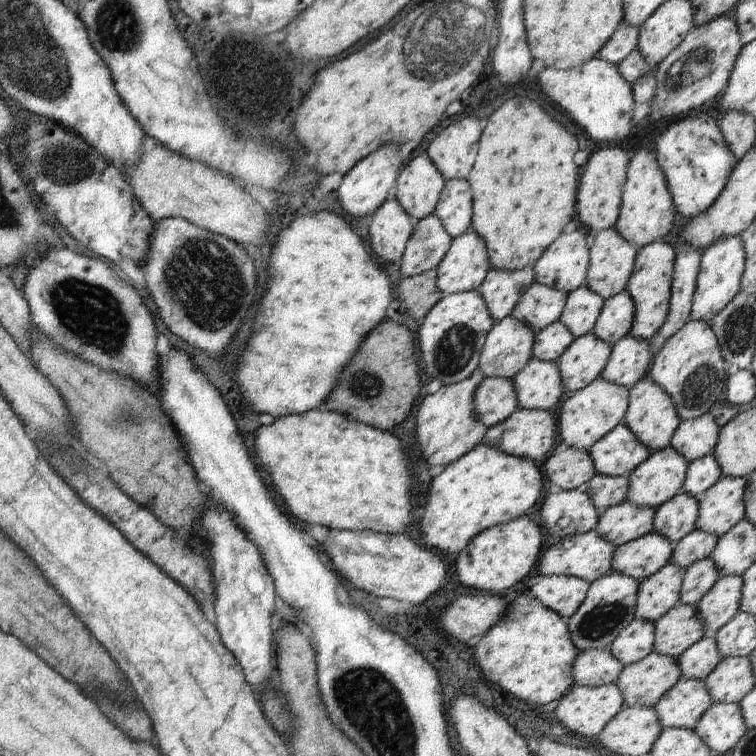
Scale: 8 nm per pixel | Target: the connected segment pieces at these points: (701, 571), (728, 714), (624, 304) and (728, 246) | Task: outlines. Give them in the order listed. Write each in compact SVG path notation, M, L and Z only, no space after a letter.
M712 558L692 564L684 571L679 604L697 606L718 580L718 568Z
M712 704L700 718L695 732L713 754L730 752L747 732L740 704Z
M620 292L604 302L592 333L600 340L608 342L610 346L614 346L630 333L634 312L634 302L628 292Z
M739 235L716 238L716 242L703 251L691 305L691 320L711 323L712 318L732 302L740 292L745 265L746 252Z

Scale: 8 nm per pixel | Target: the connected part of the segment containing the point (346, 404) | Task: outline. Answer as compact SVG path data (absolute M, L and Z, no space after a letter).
M385 319L377 326L374 326L372 331L364 338L364 342L360 344L356 356L352 356L352 360L348 360L343 366L331 393L324 399L319 408L339 412L351 420L384 431L389 431L394 426L402 424L408 417L423 386L418 375L423 367L418 363L414 339L415 334L407 327L399 325L390 319Z

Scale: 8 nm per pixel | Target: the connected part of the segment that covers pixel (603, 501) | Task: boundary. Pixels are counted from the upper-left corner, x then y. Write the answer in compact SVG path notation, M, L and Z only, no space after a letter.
M596 474L582 489L596 504L596 510L601 513L614 505L625 502L628 486L630 486L628 477L610 477Z

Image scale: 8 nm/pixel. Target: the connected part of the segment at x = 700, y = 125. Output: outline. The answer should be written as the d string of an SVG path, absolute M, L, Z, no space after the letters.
M698 111L670 124L656 140L654 154L675 202L675 211L684 217L706 212L718 200L737 164L736 156L720 132L719 121L707 112Z

